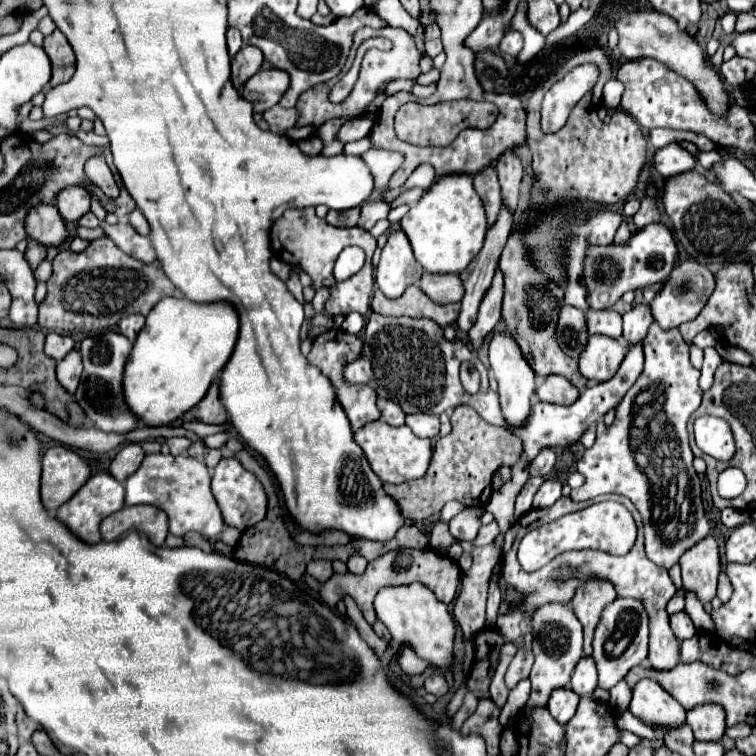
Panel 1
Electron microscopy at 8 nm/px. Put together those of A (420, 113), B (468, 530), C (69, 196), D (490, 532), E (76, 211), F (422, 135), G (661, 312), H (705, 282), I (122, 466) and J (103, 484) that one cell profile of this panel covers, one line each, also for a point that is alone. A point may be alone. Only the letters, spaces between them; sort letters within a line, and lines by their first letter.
A F
B
C E
D
G H
I
J

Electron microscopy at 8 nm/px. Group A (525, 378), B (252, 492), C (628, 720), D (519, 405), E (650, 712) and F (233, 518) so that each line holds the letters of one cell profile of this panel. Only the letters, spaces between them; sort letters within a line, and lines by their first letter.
A D
B F
C
E

